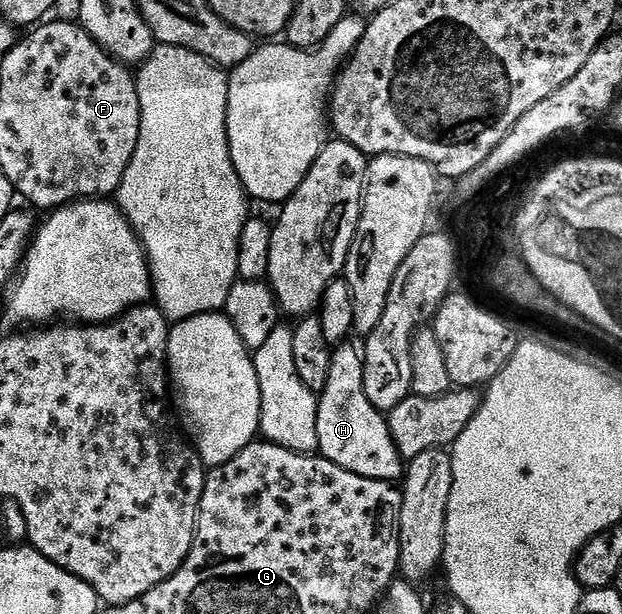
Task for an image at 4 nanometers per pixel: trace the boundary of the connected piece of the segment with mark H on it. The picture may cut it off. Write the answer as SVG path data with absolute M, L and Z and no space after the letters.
M351 341L340 343L332 350L329 381L325 381L325 389L318 392L318 454L333 461L333 465L341 465L341 469L352 469L357 465L365 477L395 483L405 474L405 460L393 441L387 415L373 409L369 397L365 397L363 352L353 344Z

